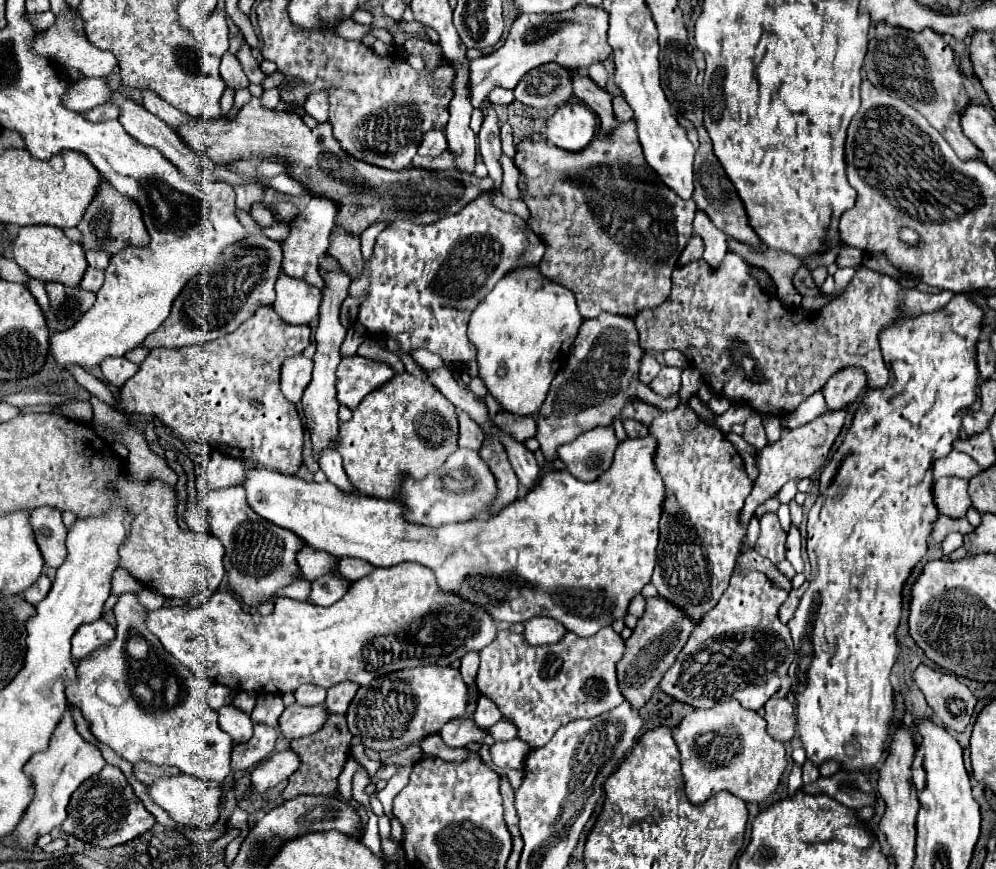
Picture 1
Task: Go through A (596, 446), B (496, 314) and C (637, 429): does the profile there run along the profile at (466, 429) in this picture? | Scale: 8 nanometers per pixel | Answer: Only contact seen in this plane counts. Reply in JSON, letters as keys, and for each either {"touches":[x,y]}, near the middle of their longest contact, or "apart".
{"A":"apart","B":"apart","C":"apart"}

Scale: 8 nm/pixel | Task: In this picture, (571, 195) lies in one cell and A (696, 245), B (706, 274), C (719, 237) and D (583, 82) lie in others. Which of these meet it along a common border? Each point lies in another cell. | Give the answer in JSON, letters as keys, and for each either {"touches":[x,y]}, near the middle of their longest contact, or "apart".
{"A":{"touches":[682,249]},"B":{"touches":[667,294]},"C":{"touches":[692,222]},"D":{"touches":[611,132]}}

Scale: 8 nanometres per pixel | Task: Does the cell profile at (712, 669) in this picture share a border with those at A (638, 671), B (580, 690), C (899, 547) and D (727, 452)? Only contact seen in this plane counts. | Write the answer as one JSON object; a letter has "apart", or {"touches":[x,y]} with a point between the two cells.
{"A":{"touches":[678,654]},"B":"apart","C":{"touches":[793,646]},"D":{"touches":[721,596]}}

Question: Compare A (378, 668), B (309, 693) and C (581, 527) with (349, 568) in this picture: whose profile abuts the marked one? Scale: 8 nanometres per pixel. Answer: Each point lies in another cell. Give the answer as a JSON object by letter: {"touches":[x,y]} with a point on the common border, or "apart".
{"A":{"touches":[363,576]},"B":"apart","C":{"touches":[359,558]}}

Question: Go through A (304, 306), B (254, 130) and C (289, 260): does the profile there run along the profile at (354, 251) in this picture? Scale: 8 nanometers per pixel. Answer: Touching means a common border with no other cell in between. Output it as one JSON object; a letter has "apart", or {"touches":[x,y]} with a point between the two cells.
{"A":"apart","B":{"touches":[348,230]},"C":{"touches":[329,240]}}

